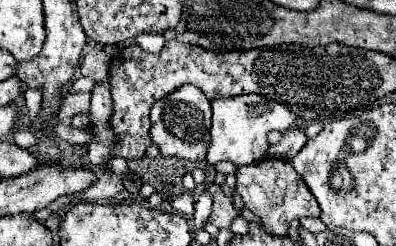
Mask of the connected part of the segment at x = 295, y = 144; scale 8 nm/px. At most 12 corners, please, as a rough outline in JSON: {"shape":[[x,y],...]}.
{"shape":[[302,128],[284,132],[270,156],[290,160],[308,142]]}

